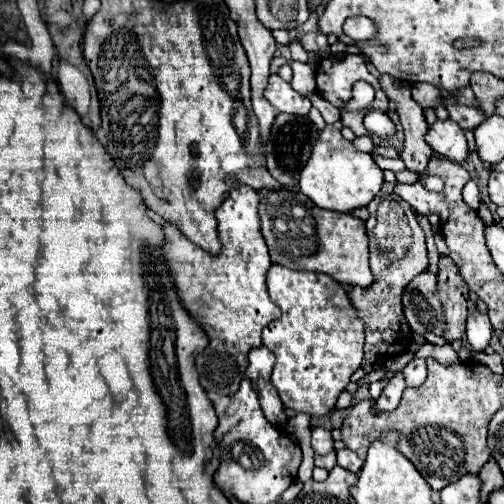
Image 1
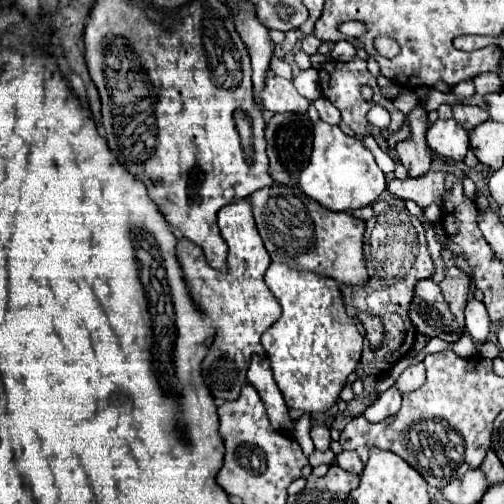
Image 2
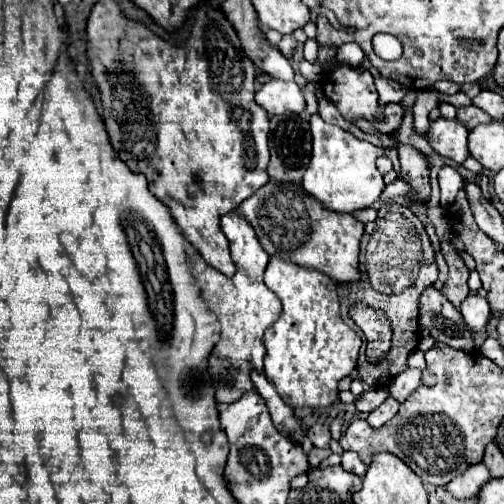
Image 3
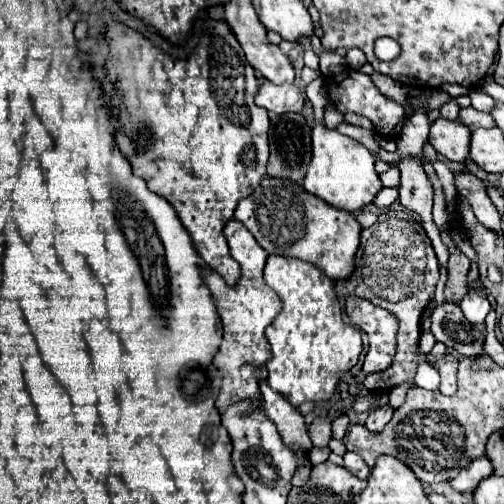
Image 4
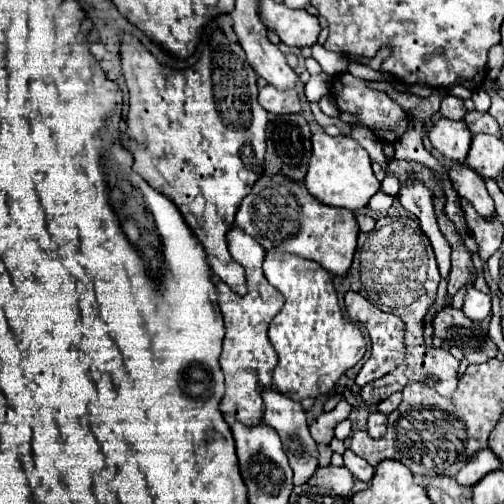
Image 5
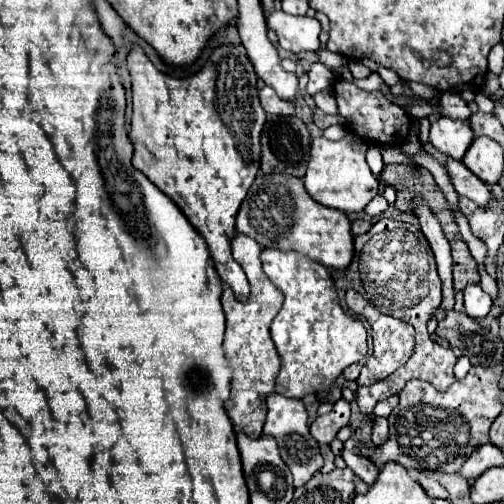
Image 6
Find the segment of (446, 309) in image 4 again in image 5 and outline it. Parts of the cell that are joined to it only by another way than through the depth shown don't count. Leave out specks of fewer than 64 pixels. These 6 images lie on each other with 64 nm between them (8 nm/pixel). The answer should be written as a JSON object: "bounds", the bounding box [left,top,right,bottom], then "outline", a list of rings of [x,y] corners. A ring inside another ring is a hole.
{"bounds":[434,306,498,364],"outline":[[[452,306],[444,308],[434,320],[434,334],[450,342],[450,346],[458,346],[470,364],[482,364],[492,360],[498,352],[498,346],[490,340],[490,336],[482,330],[480,324],[466,318],[462,310]]]}

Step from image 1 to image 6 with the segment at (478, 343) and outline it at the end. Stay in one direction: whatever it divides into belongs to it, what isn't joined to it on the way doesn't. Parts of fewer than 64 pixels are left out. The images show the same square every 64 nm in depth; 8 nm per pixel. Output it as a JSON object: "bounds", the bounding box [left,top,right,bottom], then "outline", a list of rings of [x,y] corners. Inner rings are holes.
{"bounds":[464,284,492,318],"outline":[[[470,284],[464,288],[464,306],[470,318],[484,318],[492,308],[492,298],[480,288],[480,284]]]}

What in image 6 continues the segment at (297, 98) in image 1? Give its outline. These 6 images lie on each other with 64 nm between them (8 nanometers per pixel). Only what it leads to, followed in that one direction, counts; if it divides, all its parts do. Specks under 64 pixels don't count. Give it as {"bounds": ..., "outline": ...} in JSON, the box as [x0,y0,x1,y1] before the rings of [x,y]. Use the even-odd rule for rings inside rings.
{"bounds":[260,86,294,116],"outline":[[[264,86],[260,90],[260,104],[262,104],[262,108],[268,114],[282,114],[282,116],[294,114],[294,104],[292,102],[286,102],[286,100],[280,100],[276,96],[276,92],[272,88],[268,88],[268,86]]]}

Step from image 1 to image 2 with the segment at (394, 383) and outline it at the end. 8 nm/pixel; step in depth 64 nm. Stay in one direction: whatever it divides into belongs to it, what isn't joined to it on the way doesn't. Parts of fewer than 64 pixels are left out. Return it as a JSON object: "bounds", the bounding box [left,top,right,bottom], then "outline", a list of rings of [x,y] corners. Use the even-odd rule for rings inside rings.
{"bounds":[364,386,400,422],"outline":[[[392,386],[392,388],[388,388],[384,394],[380,394],[378,400],[376,400],[370,408],[366,408],[364,416],[366,416],[370,422],[378,422],[378,420],[384,420],[384,418],[396,414],[398,410],[400,410],[400,394],[398,394],[398,390]]]}

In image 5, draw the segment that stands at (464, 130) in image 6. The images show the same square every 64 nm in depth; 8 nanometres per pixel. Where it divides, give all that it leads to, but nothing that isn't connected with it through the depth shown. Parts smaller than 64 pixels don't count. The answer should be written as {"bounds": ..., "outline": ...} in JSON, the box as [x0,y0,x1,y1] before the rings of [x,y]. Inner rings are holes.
{"bounds":[428,118,472,164],"outline":[[[440,118],[436,124],[432,124],[428,136],[430,136],[432,146],[446,158],[460,162],[460,164],[466,160],[468,148],[472,142],[472,134],[468,126],[464,124],[464,120],[454,122],[448,118]]]}

